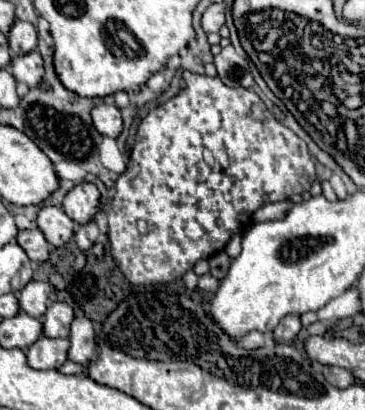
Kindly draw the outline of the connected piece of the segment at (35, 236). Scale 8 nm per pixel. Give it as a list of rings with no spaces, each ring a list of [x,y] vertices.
[[[29,229],[29,231],[19,231],[17,243],[23,247],[23,251],[29,255],[31,261],[43,263],[49,257],[49,243],[45,241],[43,233],[39,229]]]

